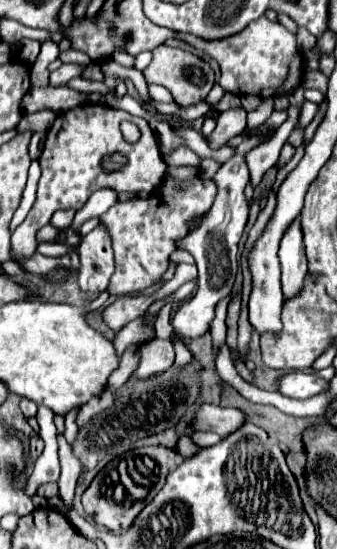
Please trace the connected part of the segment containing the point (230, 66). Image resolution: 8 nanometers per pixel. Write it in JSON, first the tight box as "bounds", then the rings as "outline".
{"bounds":[188,17,298,97],"outline":[[[260,17],[252,21],[242,33],[216,39],[216,41],[204,41],[200,37],[188,37],[188,41],[196,49],[202,49],[206,53],[212,53],[212,59],[218,61],[222,69],[220,85],[226,93],[232,95],[260,95],[266,97],[266,93],[272,89],[272,95],[284,87],[288,79],[288,71],[292,61],[298,55],[296,35],[290,33],[286,27],[282,27],[278,21],[270,21],[266,17]]]}

